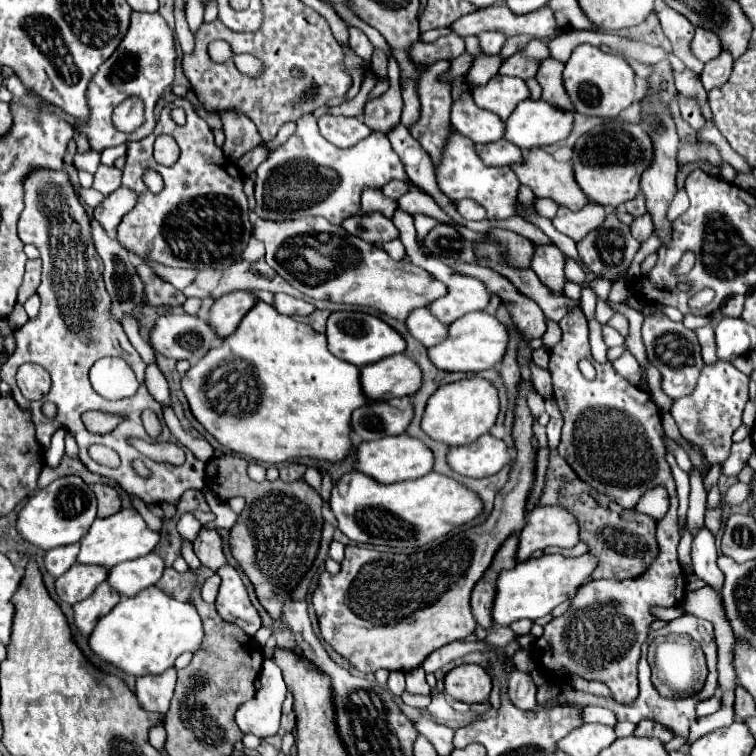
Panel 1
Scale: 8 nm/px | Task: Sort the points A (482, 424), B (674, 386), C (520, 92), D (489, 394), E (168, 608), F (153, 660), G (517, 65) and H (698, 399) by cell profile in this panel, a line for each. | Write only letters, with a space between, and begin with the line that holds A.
A D
B
C
E F
G
H

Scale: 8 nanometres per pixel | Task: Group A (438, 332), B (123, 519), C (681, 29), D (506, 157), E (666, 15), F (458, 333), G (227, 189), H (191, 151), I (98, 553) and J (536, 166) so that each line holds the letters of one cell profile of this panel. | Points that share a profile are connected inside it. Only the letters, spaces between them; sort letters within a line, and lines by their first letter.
A
B I
C E
D
F
G H
J

